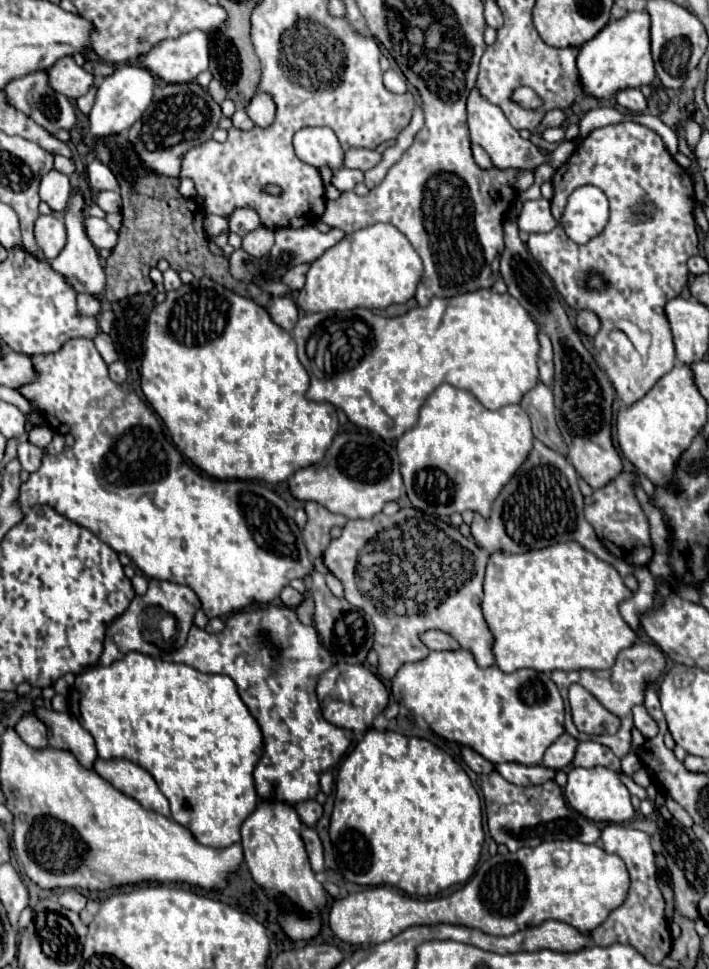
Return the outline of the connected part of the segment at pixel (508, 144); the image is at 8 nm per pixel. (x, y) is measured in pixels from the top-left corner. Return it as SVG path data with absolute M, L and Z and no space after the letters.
M476 88L470 92L470 98L468 98L468 128L470 128L470 140L472 140L474 144L480 144L480 146L488 152L492 164L494 164L496 168L500 168L500 170L506 170L506 168L534 170L536 166L545 163L554 169L560 168L576 149L576 145L573 141L565 140L565 142L560 143L558 147L548 155L540 154L540 150L538 150L532 142L524 140L524 138L518 134L518 130L512 128L512 124L510 124L510 122L506 120L506 116L504 116L504 112L502 112L498 106L486 102L486 100L480 96L480 92L478 92Z

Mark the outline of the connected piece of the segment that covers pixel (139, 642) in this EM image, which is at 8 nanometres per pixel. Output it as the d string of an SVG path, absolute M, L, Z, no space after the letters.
M148 580L148 592L144 596L134 596L128 610L108 624L100 664L112 664L132 650L154 658L176 652L184 646L198 608L200 600L192 588L166 580Z

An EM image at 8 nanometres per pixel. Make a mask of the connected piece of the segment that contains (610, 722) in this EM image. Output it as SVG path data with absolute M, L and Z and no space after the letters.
M580 684L570 686L570 706L574 710L574 724L586 734L616 734L620 728L618 716L608 710Z

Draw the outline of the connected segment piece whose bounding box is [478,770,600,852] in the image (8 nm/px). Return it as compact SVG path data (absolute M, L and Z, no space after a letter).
M492 770L490 774L478 776L478 786L484 794L490 836L494 842L504 844L510 852L532 848L546 840L578 840L584 844L594 844L600 840L600 828L592 820L566 806L562 790L554 780L524 788L506 782L496 770Z

